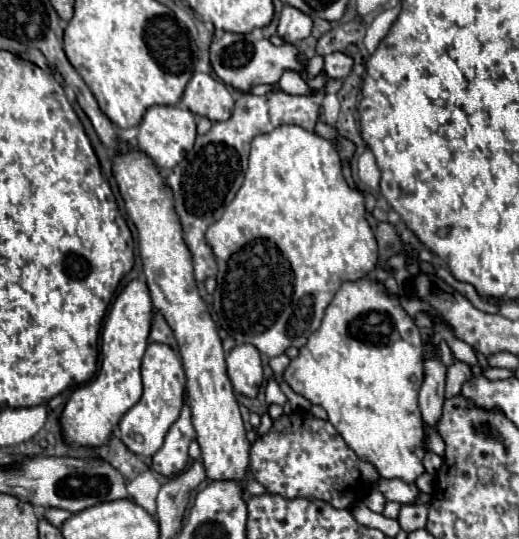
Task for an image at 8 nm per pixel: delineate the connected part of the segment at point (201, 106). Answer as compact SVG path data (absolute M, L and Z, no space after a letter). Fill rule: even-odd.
M195 72L183 92L181 104L193 114L219 122L229 120L235 100L221 80L215 80L211 74Z

